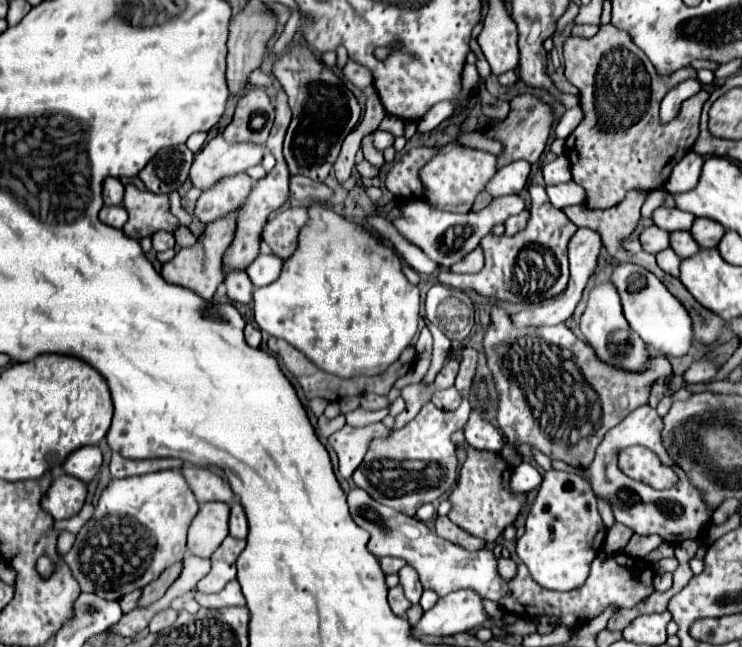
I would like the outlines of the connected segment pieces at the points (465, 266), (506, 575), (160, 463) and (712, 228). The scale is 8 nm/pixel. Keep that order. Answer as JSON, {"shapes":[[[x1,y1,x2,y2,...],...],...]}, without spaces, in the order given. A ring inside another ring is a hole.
{"shapes":[[[478,246,470,254,466,254,460,262,456,262,450,270,452,272,462,272,462,274,466,274,466,272,474,274,474,272,480,272,482,266,484,266,484,250]],[[498,558,498,574,500,574,500,578,504,578,504,580,512,580,514,576,516,576,517,572,517,564,511,558]],[[112,452,112,460,110,460,110,472,112,472,113,478,140,476,140,474,150,474,150,472,168,470,168,468,180,468,180,466,182,466,182,460,174,460,174,458,130,460,130,458,124,458,118,452]],[[696,218,690,228,690,234,702,248,716,248,720,244,724,232,726,232,726,228,722,224,708,220,708,218]]]}

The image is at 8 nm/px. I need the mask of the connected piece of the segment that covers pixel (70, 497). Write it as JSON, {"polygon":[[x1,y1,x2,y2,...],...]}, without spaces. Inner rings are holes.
{"polygon":[[60,474,52,480,52,486,48,488,42,508,54,518,54,520,66,520,80,512,86,500,86,484,68,476]]}

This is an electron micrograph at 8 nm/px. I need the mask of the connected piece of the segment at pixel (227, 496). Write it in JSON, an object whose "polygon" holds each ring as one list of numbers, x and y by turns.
{"polygon":[[184,466,182,468,184,478,188,480,194,496,198,502,230,502,234,498,234,492,226,478,210,472,202,466]]}

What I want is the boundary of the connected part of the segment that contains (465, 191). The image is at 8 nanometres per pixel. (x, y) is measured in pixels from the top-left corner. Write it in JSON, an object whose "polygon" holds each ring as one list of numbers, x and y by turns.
{"polygon":[[446,144,440,148,440,154,420,170,422,182,426,182,426,200,440,210,448,212,470,212,474,198,484,190,486,182,496,172,496,156,474,150,468,146]]}

